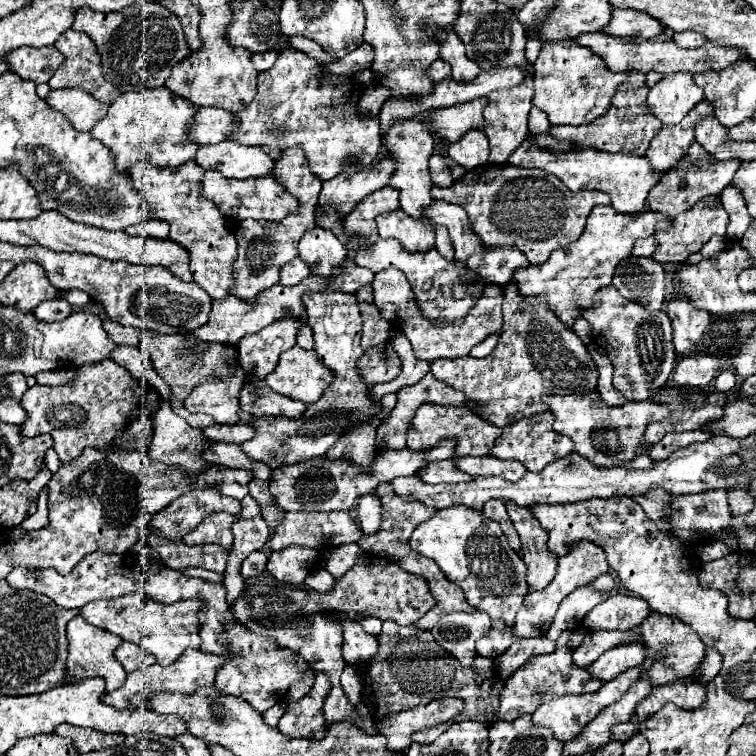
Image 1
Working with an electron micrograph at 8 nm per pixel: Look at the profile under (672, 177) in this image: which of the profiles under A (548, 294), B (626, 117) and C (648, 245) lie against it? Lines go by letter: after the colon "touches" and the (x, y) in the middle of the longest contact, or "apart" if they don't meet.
A: touches (660, 212)
B: apart
C: apart

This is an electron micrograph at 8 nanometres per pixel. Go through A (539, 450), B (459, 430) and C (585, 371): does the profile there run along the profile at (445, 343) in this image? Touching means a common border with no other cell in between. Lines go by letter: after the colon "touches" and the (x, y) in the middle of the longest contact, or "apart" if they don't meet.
A: apart
B: apart
C: touches (502, 311)

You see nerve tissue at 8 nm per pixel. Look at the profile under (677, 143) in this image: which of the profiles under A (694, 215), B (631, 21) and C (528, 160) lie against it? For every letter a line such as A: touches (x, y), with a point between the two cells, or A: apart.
A: apart
B: apart
C: touches (651, 165)

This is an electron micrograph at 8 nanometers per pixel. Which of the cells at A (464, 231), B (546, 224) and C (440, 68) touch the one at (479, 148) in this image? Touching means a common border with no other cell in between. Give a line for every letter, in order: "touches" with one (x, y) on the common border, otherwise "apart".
A: apart
B: touches (477, 167)
C: apart

